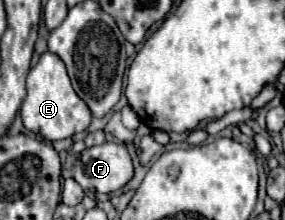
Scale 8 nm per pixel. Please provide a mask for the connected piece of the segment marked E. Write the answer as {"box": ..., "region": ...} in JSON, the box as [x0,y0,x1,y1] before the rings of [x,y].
{"box":[20,51,92,141],"region":[[[46,51],[38,59],[36,67],[30,69],[28,73],[28,95],[20,107],[20,115],[22,115],[24,127],[44,137],[46,141],[58,141],[58,139],[66,139],[76,133],[82,133],[88,129],[92,121],[92,113],[88,111],[88,105],[72,89],[64,61],[50,51]]]}

